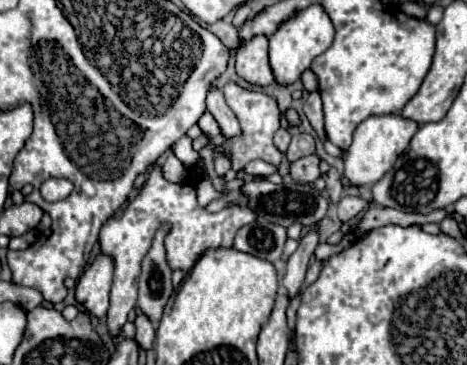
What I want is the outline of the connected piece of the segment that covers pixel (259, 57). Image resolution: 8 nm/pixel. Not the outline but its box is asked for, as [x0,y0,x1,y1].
[235,35,275,85]

